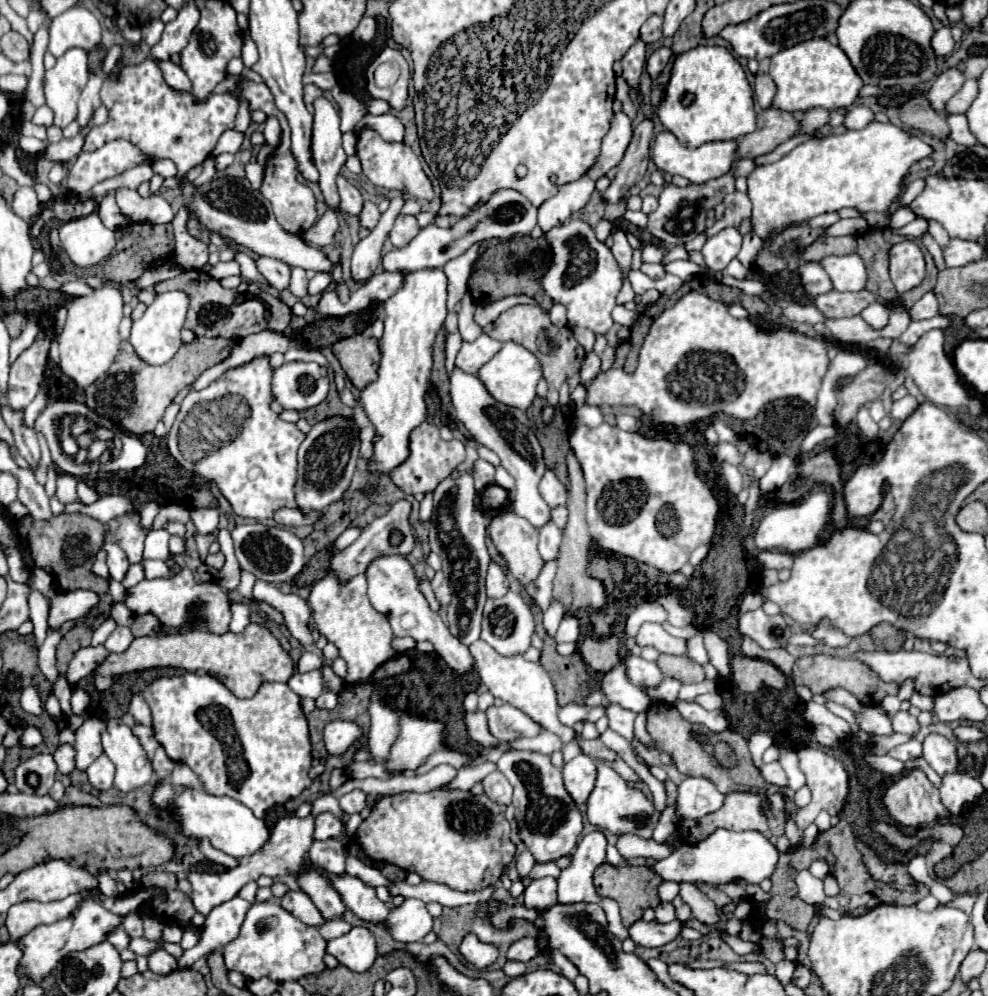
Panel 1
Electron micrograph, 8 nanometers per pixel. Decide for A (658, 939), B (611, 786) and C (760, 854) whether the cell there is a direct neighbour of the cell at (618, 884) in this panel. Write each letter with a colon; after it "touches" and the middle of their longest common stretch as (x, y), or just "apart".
A: touches (635, 922)
B: apart
C: touches (656, 873)

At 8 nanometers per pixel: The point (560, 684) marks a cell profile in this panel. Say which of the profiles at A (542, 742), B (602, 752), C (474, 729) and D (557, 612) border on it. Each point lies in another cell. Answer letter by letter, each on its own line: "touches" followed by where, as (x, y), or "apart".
A: apart
B: touches (552, 682)
C: apart
D: touches (545, 628)

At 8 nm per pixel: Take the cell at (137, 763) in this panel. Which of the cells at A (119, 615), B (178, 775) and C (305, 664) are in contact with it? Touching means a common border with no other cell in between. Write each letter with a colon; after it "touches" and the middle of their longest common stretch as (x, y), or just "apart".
A: apart
B: apart
C: apart

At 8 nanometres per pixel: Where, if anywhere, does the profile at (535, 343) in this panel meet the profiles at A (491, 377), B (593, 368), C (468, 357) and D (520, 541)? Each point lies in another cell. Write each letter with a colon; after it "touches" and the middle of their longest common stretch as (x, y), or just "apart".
A: touches (529, 351)
B: touches (581, 364)
C: touches (493, 337)
D: apart

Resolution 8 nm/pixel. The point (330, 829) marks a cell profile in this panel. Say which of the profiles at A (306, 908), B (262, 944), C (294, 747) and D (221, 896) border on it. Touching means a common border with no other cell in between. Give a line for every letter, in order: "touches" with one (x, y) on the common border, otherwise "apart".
A: apart
B: apart
C: apart
D: touches (314, 825)

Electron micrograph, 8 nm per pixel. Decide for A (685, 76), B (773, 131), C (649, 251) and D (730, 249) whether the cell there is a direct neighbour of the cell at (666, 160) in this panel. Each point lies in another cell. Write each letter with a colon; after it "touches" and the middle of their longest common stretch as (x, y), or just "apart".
A: touches (698, 145)
B: touches (736, 149)
C: apart
D: apart

